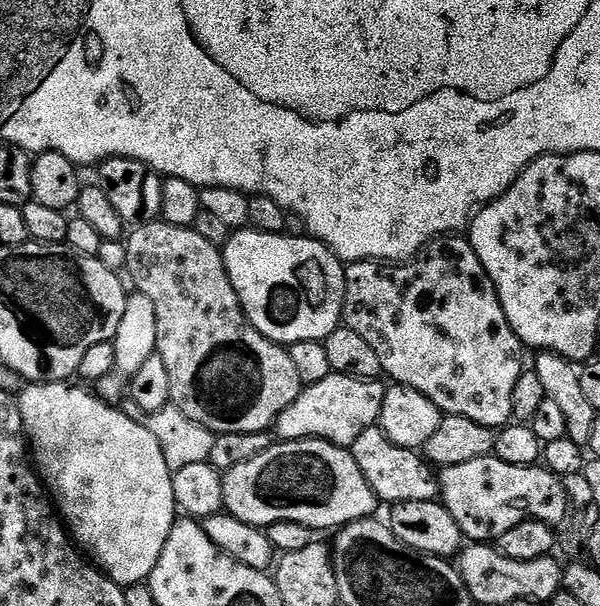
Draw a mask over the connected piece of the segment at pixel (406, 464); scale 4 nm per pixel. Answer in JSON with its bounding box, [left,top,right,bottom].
[350,426,438,506]

